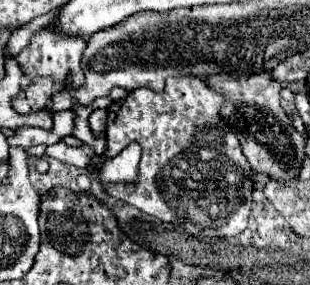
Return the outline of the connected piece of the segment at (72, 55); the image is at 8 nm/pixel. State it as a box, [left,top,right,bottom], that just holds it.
[17,31,85,85]

